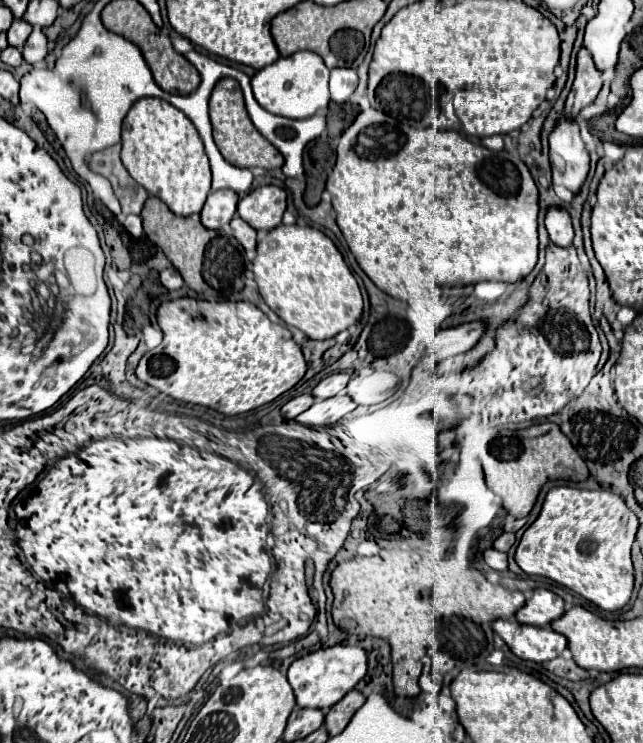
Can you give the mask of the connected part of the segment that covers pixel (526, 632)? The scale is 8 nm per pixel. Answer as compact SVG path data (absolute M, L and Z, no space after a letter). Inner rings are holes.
M516 618L494 620L492 628L518 658L538 664L558 658L568 644L562 634L550 628L520 624Z

